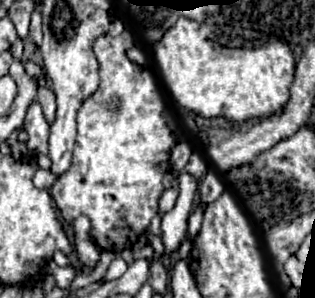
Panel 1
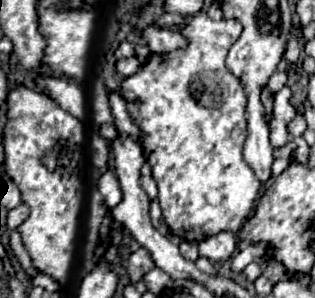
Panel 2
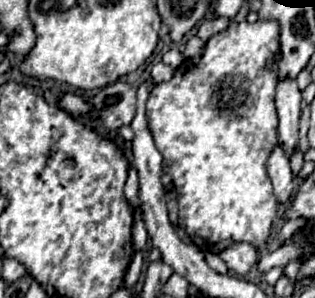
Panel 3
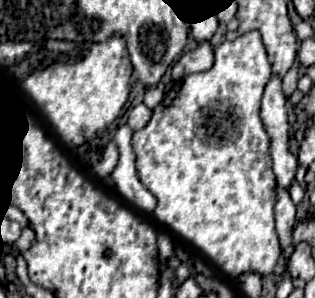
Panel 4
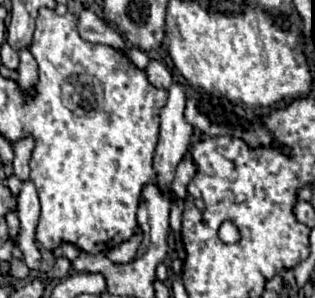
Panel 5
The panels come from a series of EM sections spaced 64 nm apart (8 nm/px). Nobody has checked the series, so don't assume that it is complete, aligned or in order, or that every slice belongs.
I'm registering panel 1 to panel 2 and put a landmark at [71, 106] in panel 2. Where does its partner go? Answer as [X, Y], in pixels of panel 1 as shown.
[258, 149]

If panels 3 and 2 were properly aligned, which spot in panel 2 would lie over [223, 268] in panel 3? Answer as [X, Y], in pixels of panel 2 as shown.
[205, 262]

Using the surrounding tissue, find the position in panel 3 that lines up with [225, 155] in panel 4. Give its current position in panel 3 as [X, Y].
[234, 129]

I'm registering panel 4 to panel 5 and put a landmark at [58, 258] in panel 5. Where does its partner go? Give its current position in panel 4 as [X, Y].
[257, 288]

